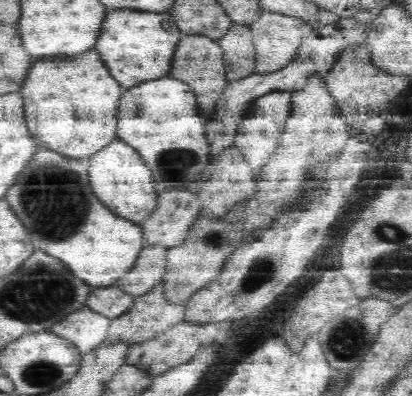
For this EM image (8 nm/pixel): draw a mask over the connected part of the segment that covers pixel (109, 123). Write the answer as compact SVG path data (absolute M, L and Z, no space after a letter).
M96 49L82 55L62 55L54 61L38 61L30 69L24 86L20 89L28 129L46 147L65 157L80 159L93 156L104 149L118 135L118 105L122 85L112 77Z

